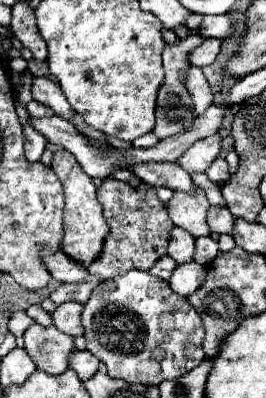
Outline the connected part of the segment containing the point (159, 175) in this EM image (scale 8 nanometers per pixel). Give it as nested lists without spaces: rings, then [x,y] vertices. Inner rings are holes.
[[[145,162],[145,164],[133,164],[131,170],[143,180],[153,186],[163,186],[179,192],[195,192],[197,186],[191,180],[191,176],[177,164],[177,162]]]

